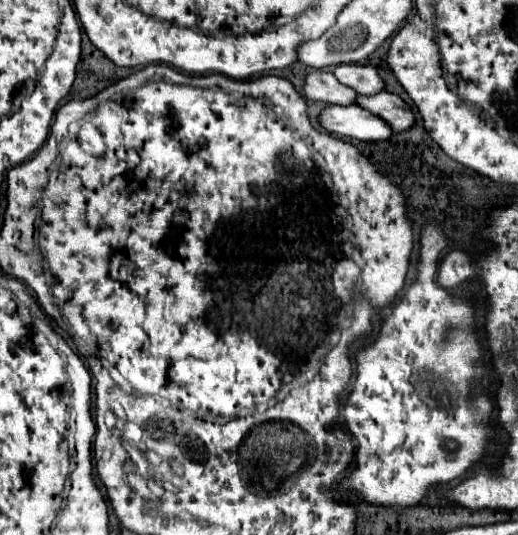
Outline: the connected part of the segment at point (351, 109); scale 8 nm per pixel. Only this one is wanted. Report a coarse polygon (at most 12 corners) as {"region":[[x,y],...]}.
{"region":[[328,105],[320,125],[332,135],[384,141],[382,117],[358,105]]}

